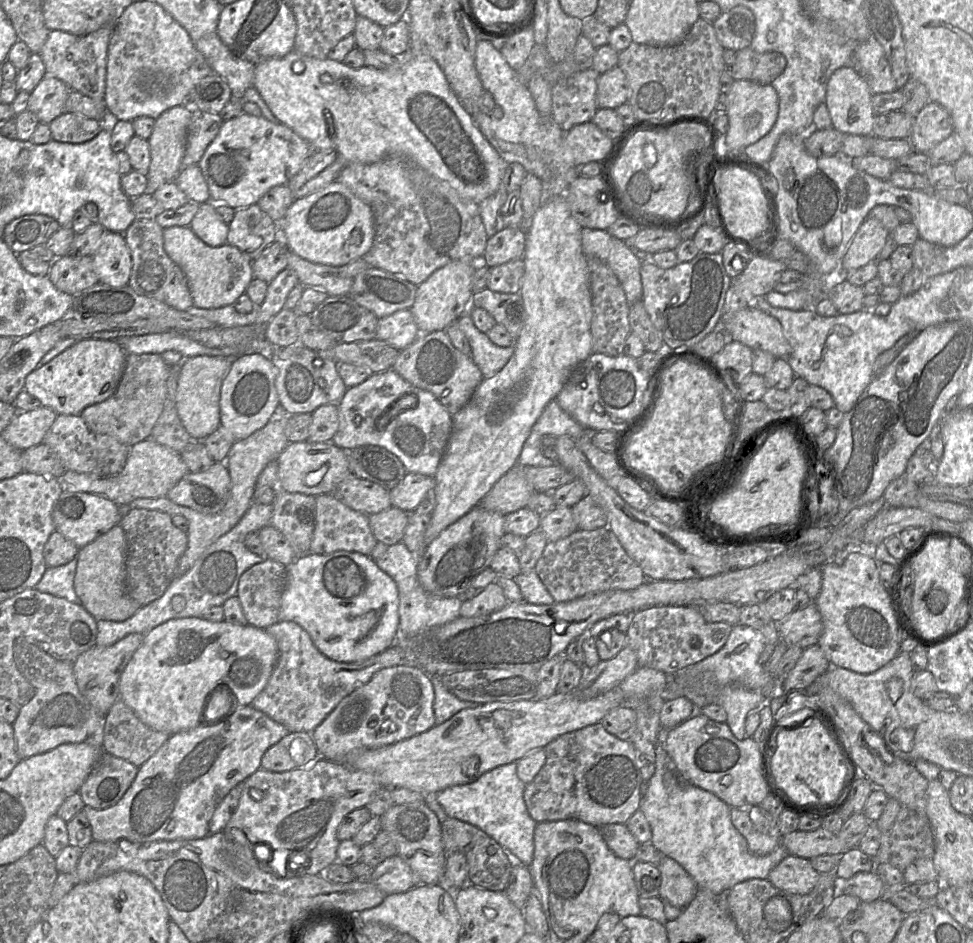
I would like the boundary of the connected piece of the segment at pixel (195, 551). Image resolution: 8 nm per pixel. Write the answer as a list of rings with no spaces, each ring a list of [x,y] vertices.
[[[278,414],[266,426],[255,431],[245,439],[237,440],[232,445],[225,461],[230,474],[231,485],[226,503],[221,511],[215,514],[204,514],[189,507],[180,506],[167,497],[138,498],[128,504],[128,509],[157,510],[170,516],[181,515],[188,520],[188,530],[186,532],[188,537],[187,548],[178,561],[176,577],[182,576],[189,571],[201,554],[219,537],[236,526],[248,510],[254,500],[256,483],[260,473],[269,462],[277,460],[280,453],[289,444],[285,435],[288,416],[287,414]]]

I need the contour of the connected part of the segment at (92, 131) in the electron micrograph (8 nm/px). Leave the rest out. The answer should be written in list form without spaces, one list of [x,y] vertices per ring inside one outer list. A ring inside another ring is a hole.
[[[65,112],[49,123],[52,140],[73,144],[93,139],[103,129],[103,123],[82,115]]]

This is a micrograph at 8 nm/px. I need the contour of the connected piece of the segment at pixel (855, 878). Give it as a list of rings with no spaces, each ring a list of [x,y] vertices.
[[[873,870],[858,872],[849,879],[835,880],[834,896],[849,894],[858,897],[862,902],[878,900],[887,895],[887,886]]]

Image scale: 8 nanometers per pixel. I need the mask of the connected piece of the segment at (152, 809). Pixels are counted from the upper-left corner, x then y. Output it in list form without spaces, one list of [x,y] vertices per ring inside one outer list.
[[[251,705],[238,706],[232,713],[227,716],[222,716],[217,722],[210,723],[209,718],[206,717],[206,722],[199,726],[178,732],[169,737],[169,739],[139,768],[135,779],[131,786],[122,796],[122,798],[113,806],[106,809],[94,809],[85,805],[83,810],[92,829],[92,838],[99,842],[115,842],[121,839],[129,840],[133,843],[147,843],[154,841],[173,841],[173,840],[193,840],[204,838],[209,835],[209,822],[221,802],[221,800],[239,783],[242,783],[256,772],[261,767],[261,760],[265,752],[274,744],[279,742],[283,737],[288,735],[289,730],[282,724],[274,721],[263,712],[256,710]]]

